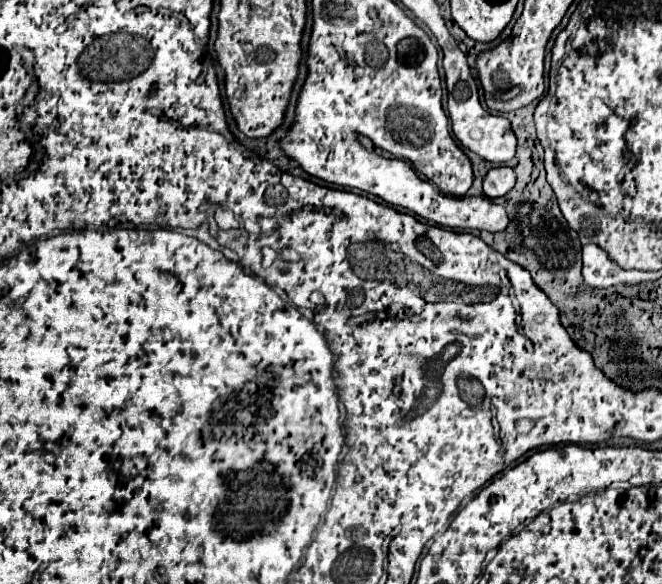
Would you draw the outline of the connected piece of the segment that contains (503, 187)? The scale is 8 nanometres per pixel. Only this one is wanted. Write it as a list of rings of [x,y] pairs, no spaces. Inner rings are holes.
[[[494,167],[488,171],[488,175],[484,177],[484,195],[488,199],[498,199],[504,197],[516,183],[516,175],[514,169],[510,167]]]

